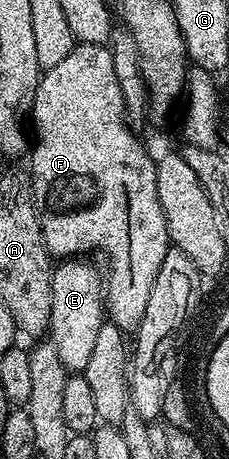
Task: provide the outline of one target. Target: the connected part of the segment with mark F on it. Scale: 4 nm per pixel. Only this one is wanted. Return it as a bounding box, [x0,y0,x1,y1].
[28,44,171,331]

